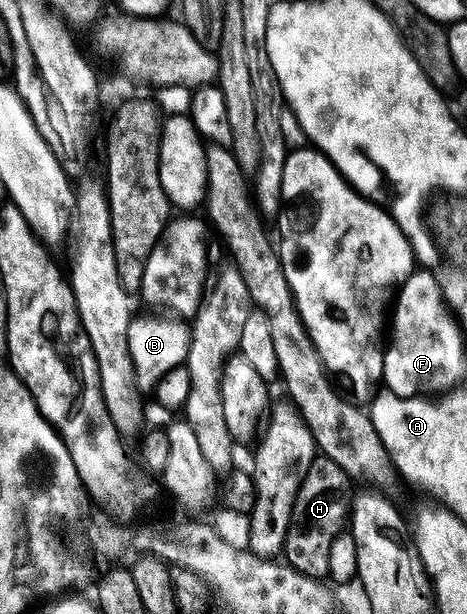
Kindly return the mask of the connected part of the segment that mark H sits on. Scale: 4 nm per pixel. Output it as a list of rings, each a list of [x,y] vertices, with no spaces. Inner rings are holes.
[[[318,455],[305,466],[298,482],[298,492],[295,495],[290,519],[286,523],[284,546],[285,564],[296,572],[319,579],[327,576],[330,548],[348,521],[352,500],[350,485],[351,478],[346,476],[339,465],[332,463],[332,459]]]

